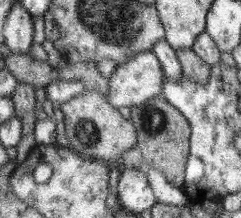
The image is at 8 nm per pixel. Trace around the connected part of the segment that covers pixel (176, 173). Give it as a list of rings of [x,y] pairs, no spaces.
[[[160,94],[140,106],[131,107],[130,119],[138,130],[139,139],[135,148],[122,157],[124,166],[131,168],[154,166],[160,169],[174,186],[180,187],[182,182],[186,182],[184,162],[186,156],[189,156],[188,134],[191,134],[188,121],[180,109],[167,102],[166,97]]]

